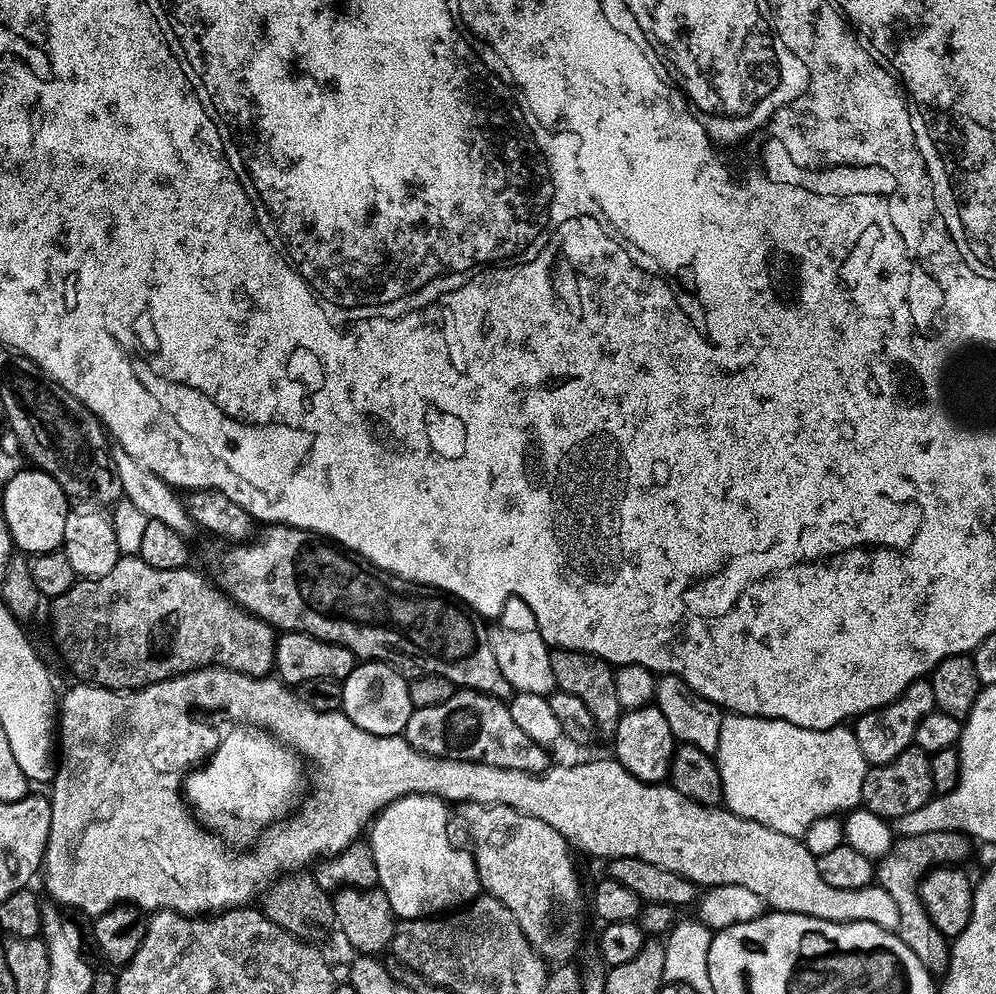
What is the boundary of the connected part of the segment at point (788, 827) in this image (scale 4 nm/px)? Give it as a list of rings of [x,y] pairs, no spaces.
[[[735,714],[724,717],[714,759],[728,811],[797,838],[816,819],[855,809],[870,767],[851,727],[810,730],[785,720]]]

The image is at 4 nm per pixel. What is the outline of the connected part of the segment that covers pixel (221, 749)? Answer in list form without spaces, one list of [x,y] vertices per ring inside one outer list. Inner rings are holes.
[[[255,726],[233,728],[236,729],[226,733],[224,741],[213,752],[211,749],[207,759],[185,776],[182,792],[203,827],[211,830],[219,839],[221,836],[232,844],[248,844],[267,824],[282,819],[291,810],[292,800],[301,799],[300,787],[304,784],[304,776],[300,773],[299,757],[278,742],[272,733]]]

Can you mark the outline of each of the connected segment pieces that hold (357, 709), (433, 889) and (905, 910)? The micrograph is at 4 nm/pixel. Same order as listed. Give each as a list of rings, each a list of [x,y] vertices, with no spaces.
[[[377,660],[357,663],[356,669],[342,682],[344,689],[342,710],[362,730],[379,736],[398,736],[403,733],[412,713],[408,680],[389,664]]]
[[[403,796],[401,800],[395,800],[392,804],[385,805],[376,813],[370,824],[370,832],[372,828],[372,852],[370,859],[377,868],[379,885],[378,887],[385,892],[386,898],[389,899],[395,915],[402,920],[418,920],[421,918],[432,918],[437,914],[447,913],[449,910],[459,910],[472,903],[477,896],[481,895],[480,875],[476,869],[476,862],[471,851],[463,852],[460,848],[452,845],[452,840],[448,837],[448,808],[449,805],[443,800],[439,800],[437,796]]]
[[[960,832],[918,834],[916,837],[899,837],[889,852],[877,861],[875,867],[877,885],[890,894],[898,908],[897,935],[933,976],[942,976],[947,972],[951,945],[949,939],[933,926],[932,920],[926,914],[920,898],[919,883],[931,869],[959,865],[964,862],[960,860],[966,859],[971,852],[973,855],[973,841]]]

